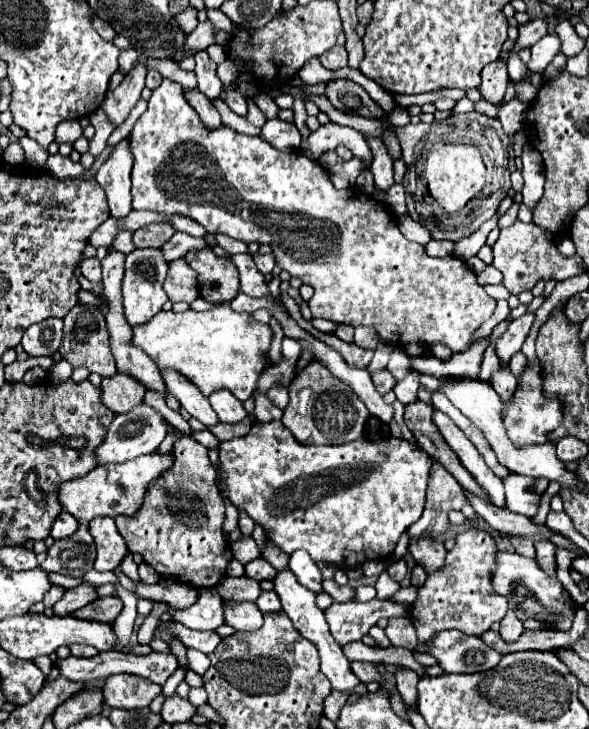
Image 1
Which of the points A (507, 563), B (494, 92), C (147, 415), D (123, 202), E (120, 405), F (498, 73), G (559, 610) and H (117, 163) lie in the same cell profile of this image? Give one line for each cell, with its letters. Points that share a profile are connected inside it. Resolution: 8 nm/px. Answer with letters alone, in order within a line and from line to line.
A G
B F
C
D H
E

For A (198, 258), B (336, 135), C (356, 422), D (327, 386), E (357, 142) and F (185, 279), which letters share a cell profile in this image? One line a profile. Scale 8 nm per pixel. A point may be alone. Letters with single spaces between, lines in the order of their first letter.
A
B E
C D
F

